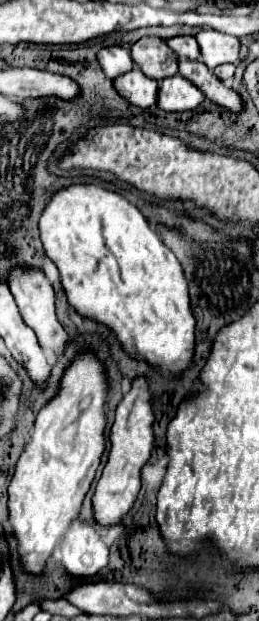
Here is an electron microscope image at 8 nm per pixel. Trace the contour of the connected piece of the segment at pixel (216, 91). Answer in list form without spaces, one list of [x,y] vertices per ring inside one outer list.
[[[179,59],[179,73],[181,73],[185,79],[193,81],[193,85],[199,87],[199,89],[205,93],[205,97],[211,99],[211,101],[215,101],[217,105],[227,107],[227,109],[231,109],[231,111],[235,111],[235,113],[241,109],[241,99],[239,99],[239,95],[237,95],[233,89],[225,87],[203,63]]]

